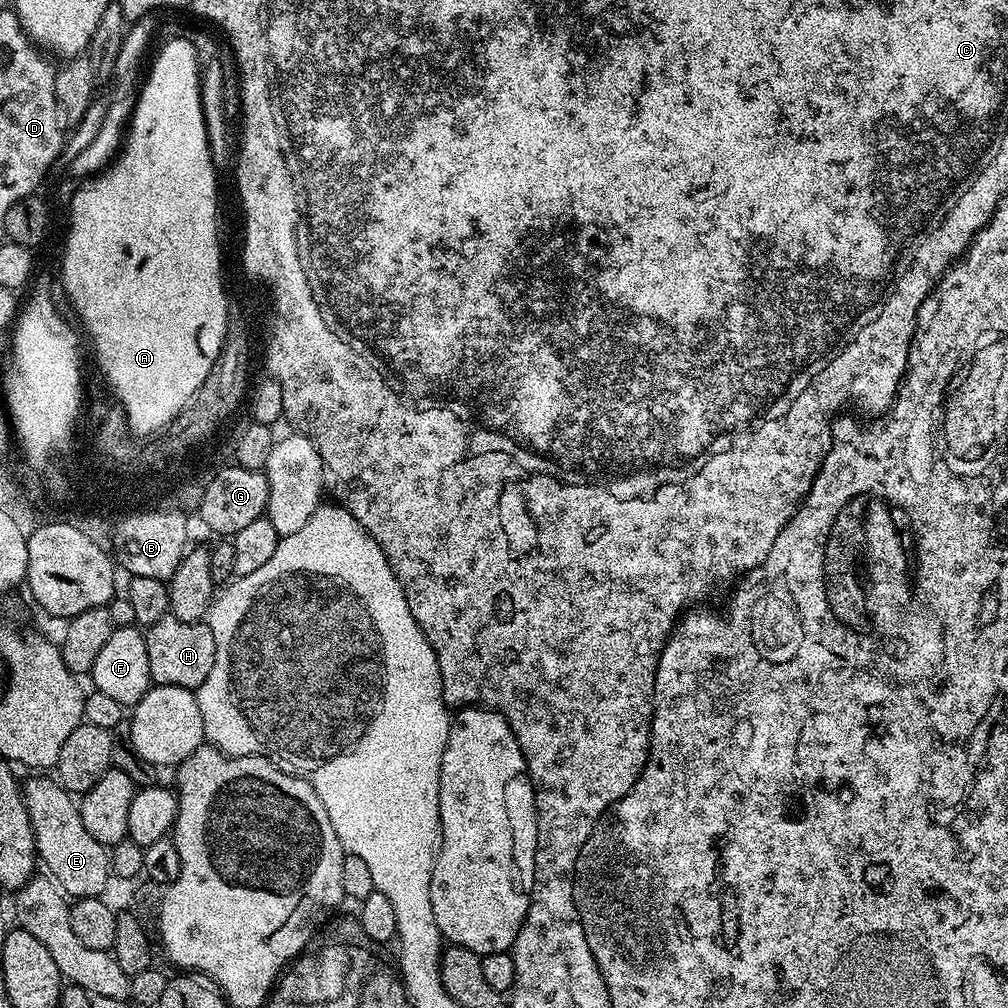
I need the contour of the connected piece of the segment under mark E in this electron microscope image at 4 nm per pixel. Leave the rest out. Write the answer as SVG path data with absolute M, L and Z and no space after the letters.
M32 774L22 784L24 805L34 830L36 854L41 865L48 867L47 875L60 886L69 897L103 897L110 877L110 852L82 826L80 809L73 793L48 774Z

